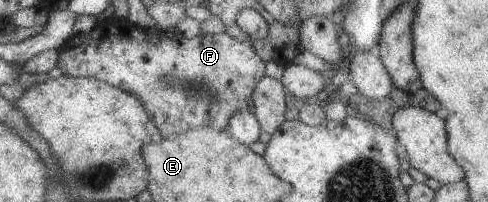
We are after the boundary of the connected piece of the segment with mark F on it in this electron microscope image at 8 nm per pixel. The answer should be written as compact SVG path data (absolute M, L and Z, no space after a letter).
M104 23L100 27L93 27L88 33L72 35L57 51L58 59L55 66L63 75L96 79L136 97L146 116L158 127L163 139L176 137L178 133L196 127L224 130L234 111L249 106L249 98L256 83L265 77L265 63L258 57L251 43L248 40L233 39L225 32L215 35L198 34L186 39L173 29L160 33L152 28L124 27L123 34L110 23Z

